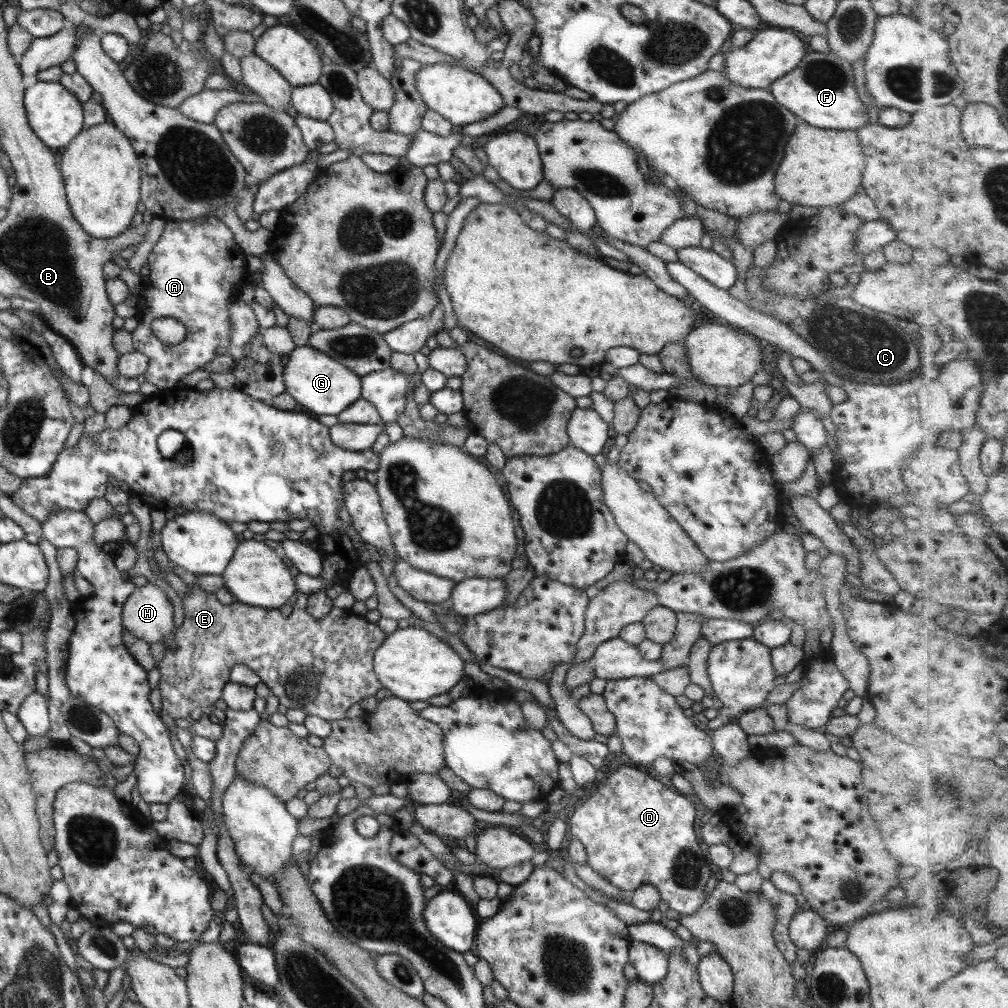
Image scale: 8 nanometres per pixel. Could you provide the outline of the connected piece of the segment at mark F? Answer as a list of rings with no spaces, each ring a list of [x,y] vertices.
[[[808,49],[793,70],[771,82],[769,92],[780,106],[814,128],[856,131],[868,125],[866,106],[853,87],[851,64],[834,53],[825,54]]]

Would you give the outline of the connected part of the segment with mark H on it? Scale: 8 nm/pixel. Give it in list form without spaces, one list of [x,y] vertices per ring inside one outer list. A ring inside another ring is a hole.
[[[140,580],[136,590],[122,607],[123,629],[148,645],[163,642],[166,650],[174,650],[172,605],[161,589]]]

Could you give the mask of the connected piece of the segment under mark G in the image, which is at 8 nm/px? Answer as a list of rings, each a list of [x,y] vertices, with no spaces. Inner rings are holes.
[[[309,345],[295,347],[287,355],[287,363],[282,366],[285,390],[308,414],[318,416],[337,416],[347,406],[360,398],[360,378],[340,362],[311,348]]]

